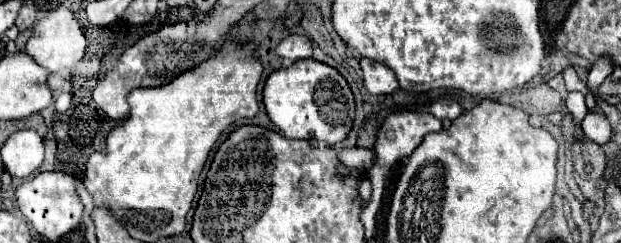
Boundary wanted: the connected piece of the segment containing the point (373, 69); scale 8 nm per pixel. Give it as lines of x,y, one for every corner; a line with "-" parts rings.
361,60
363,68
363,80
369,94
391,94
399,88
397,78
393,76
391,68
385,68
385,64
377,64
375,60

